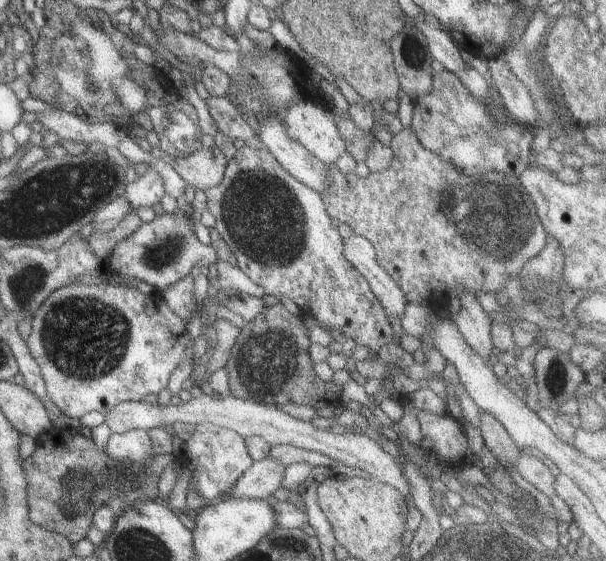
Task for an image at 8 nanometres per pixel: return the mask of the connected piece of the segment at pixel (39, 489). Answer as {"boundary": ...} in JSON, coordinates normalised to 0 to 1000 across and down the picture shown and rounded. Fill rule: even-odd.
{"boundary":[[[130,768],[112,775],[119,779],[112,790],[102,783],[86,783],[83,793],[66,790],[35,822],[50,932],[102,954],[124,971],[150,939],[150,923],[158,907],[175,900],[182,889],[196,888],[210,900],[226,893],[259,893],[261,854],[281,827],[281,809],[251,811],[238,825],[208,829],[191,824],[191,818],[182,820]]]}

